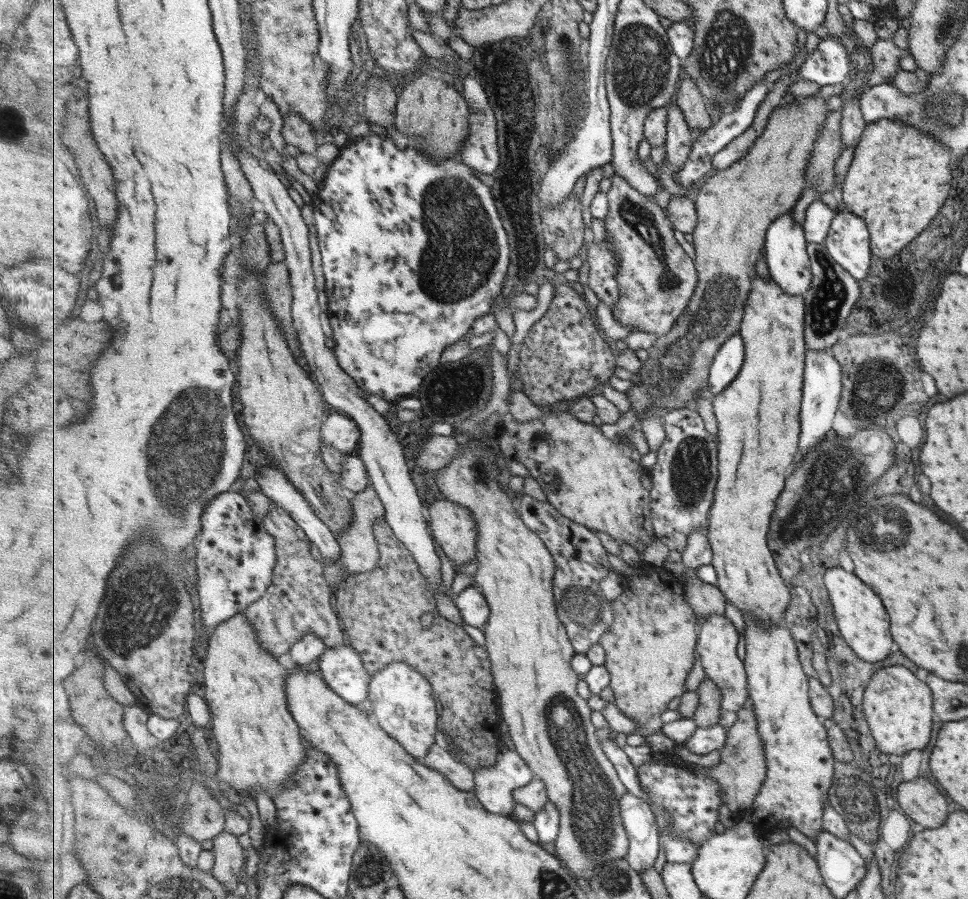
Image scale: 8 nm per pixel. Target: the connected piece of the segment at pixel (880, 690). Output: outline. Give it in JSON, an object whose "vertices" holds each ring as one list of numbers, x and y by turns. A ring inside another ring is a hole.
{"vertices":[[887,666,871,676,863,694,863,714,876,747,883,754,901,756,909,750,921,750,929,742,931,692,903,666]]}

